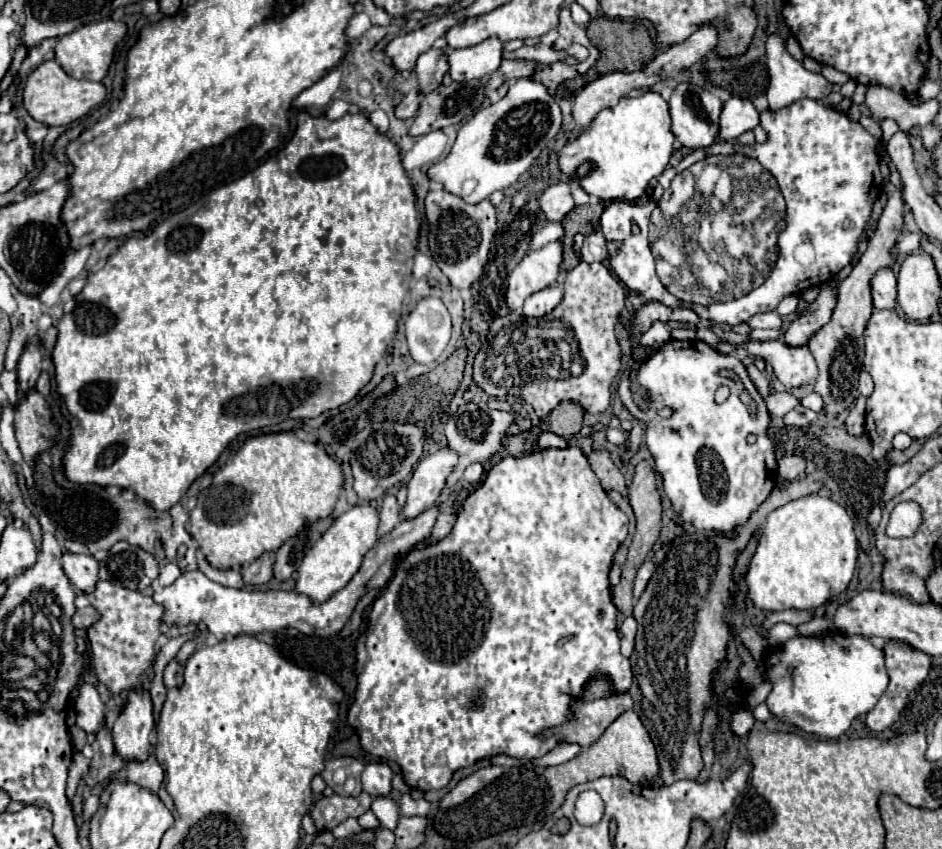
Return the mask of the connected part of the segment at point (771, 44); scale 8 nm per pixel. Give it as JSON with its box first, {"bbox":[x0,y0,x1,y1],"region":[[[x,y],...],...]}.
{"bbox":[767,34,833,110],"region":[[[769,34],[767,36],[767,66],[769,66],[769,88],[767,88],[767,98],[769,98],[769,108],[771,110],[779,110],[799,98],[813,98],[813,100],[819,100],[819,98],[825,98],[833,84],[827,82],[821,74],[813,74],[809,70],[803,68],[801,62],[797,62],[785,48],[785,42],[781,40],[779,34]]]}

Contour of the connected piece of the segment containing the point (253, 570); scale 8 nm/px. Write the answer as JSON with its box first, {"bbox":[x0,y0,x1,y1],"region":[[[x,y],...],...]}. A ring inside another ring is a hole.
{"bbox":[243,552,275,586],"region":[[[263,552],[257,560],[251,564],[243,566],[243,580],[247,586],[261,586],[273,578],[273,562],[275,554],[273,552]]]}

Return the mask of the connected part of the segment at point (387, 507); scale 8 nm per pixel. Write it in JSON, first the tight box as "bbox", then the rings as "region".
{"bbox":[377,494,401,538],"region":[[[385,494],[381,510],[379,510],[379,532],[377,532],[377,536],[381,538],[387,532],[391,532],[397,522],[401,522],[397,498],[395,498],[395,494]]]}

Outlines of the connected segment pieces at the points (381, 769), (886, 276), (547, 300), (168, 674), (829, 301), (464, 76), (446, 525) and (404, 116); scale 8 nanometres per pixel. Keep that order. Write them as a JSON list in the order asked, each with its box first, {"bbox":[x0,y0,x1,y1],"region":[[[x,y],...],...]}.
[{"bbox":[361,762,393,798],"region":[[[383,762],[367,764],[365,770],[363,770],[363,776],[361,776],[363,790],[367,794],[371,794],[373,798],[389,796],[389,792],[391,792],[391,778],[393,778],[393,772],[391,772],[391,768],[387,764],[383,764]]]},{"bbox":[871,268,897,310],"region":[[[881,268],[875,272],[871,280],[871,296],[873,306],[879,310],[897,306],[897,278],[891,268]]]},{"bbox":[523,284,563,316],"region":[[[555,284],[551,288],[543,288],[539,292],[533,292],[527,300],[525,300],[525,306],[523,306],[523,314],[525,316],[545,316],[549,314],[563,298],[563,286],[561,284]]]},{"bbox":[163,660,183,690],"region":[[[171,660],[169,666],[165,668],[163,684],[165,684],[167,690],[171,690],[171,688],[181,688],[181,684],[183,684],[183,666],[181,666],[177,660]]]},{"bbox":[783,286,835,346],"region":[[[821,286],[819,298],[813,304],[809,304],[807,310],[795,322],[791,322],[791,326],[783,334],[783,340],[789,346],[805,346],[809,338],[829,322],[833,308],[835,308],[833,290],[829,286]]]},{"bbox":[447,38,503,82],"region":[[[489,38],[477,46],[451,50],[451,56],[447,56],[447,62],[451,64],[449,74],[455,82],[485,78],[499,68],[501,52],[503,42],[497,38]]]},{"bbox":[429,514,457,544],"region":[[[439,514],[437,522],[435,522],[435,528],[433,528],[431,536],[429,536],[429,544],[435,544],[435,542],[439,542],[441,538],[445,538],[445,536],[451,532],[455,520],[457,520],[455,514]]]},{"bbox":[395,90,419,120],"region":[[[411,90],[409,94],[405,94],[405,98],[395,106],[395,116],[401,118],[401,120],[411,120],[415,114],[417,114],[417,108],[419,108],[419,90]]]}]

